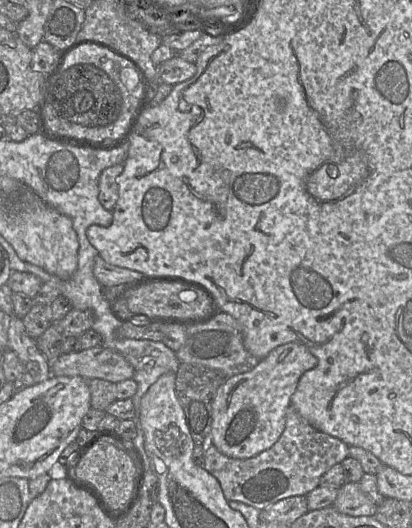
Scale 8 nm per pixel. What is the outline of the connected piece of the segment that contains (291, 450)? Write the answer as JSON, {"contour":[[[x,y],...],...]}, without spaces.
{"contour":[[[290,405],[285,429],[269,449],[251,458],[236,459],[222,454],[213,444],[209,444],[205,451],[204,469],[219,481],[227,501],[242,502],[262,511],[282,499],[306,496],[320,485],[324,473],[341,463],[348,453],[346,443],[316,429]]]}

